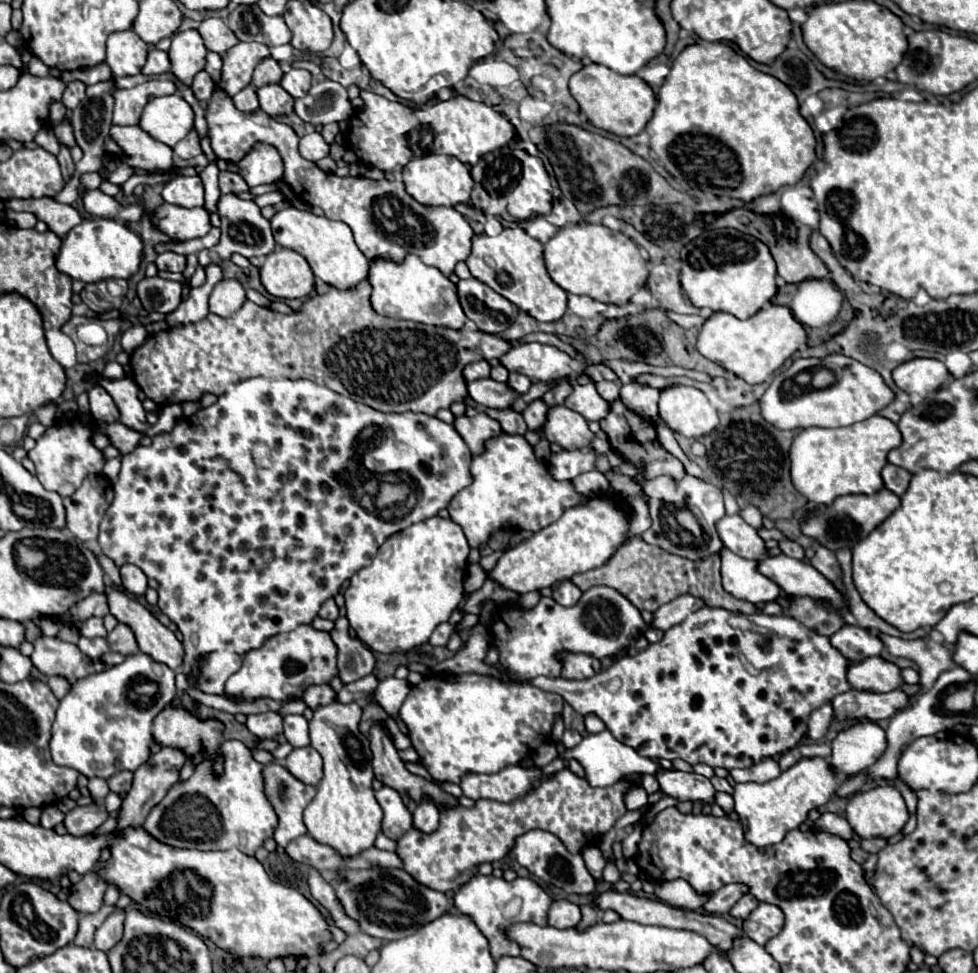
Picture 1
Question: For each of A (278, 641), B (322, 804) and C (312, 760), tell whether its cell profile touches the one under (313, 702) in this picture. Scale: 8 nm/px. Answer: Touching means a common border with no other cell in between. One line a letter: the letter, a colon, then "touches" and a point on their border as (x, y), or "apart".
A: touches (314, 684)
B: touches (325, 704)
C: apart

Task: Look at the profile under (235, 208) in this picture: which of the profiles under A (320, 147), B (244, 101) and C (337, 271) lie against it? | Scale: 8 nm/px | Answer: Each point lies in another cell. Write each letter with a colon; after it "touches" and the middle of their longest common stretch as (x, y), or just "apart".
A: apart
B: apart
C: touches (272, 233)

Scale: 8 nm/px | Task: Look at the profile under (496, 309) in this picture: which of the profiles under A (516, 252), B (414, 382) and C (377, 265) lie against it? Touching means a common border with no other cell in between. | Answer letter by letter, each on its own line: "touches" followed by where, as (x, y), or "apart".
A: touches (496, 292)
B: touches (485, 332)
C: touches (460, 304)

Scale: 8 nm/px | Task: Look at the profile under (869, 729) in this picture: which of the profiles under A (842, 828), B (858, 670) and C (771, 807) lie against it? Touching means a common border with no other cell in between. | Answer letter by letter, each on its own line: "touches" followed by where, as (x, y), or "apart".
A: apart
B: apart
C: touches (833, 768)

